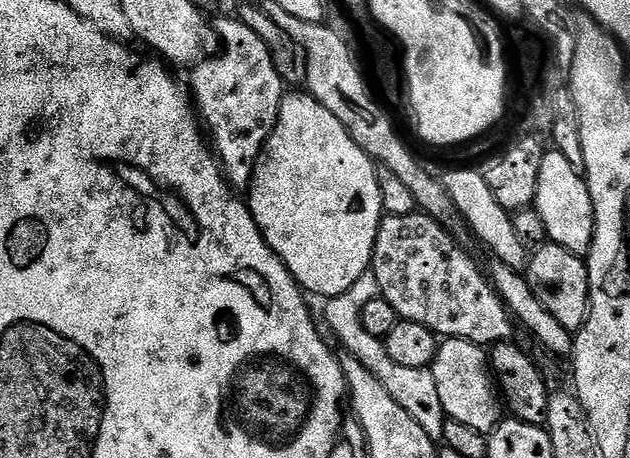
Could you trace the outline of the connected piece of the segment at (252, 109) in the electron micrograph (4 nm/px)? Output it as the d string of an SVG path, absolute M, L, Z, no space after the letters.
M237 16L220 18L216 33L224 42L224 48L217 55L197 62L189 70L188 89L192 94L193 108L208 130L209 140L226 180L235 190L242 191L254 178L254 166L258 164L258 157L278 121L284 82L276 71L274 57L264 39L260 39L260 35L239 21Z

